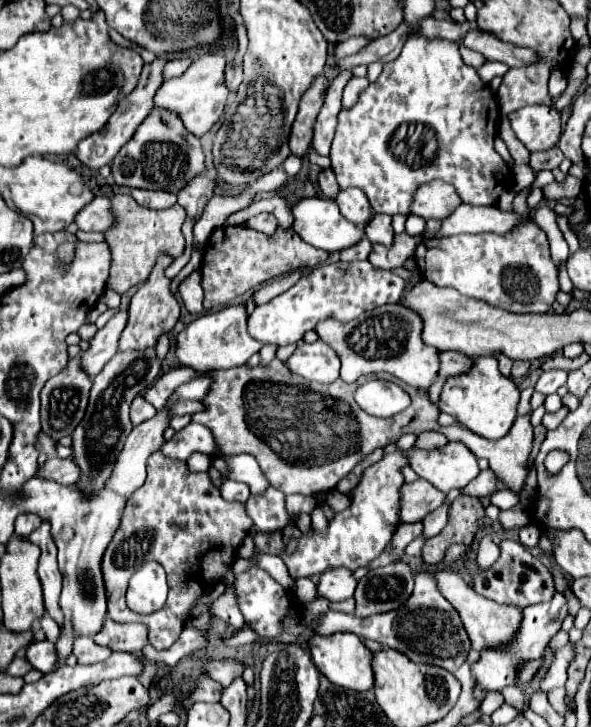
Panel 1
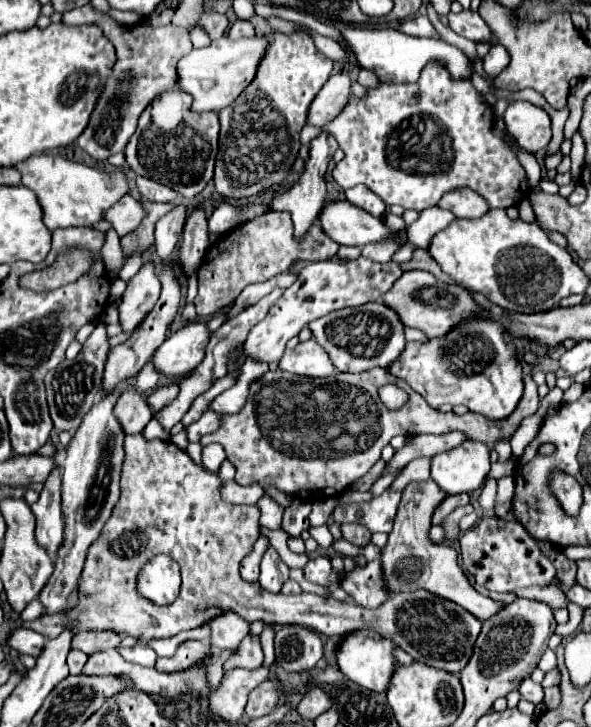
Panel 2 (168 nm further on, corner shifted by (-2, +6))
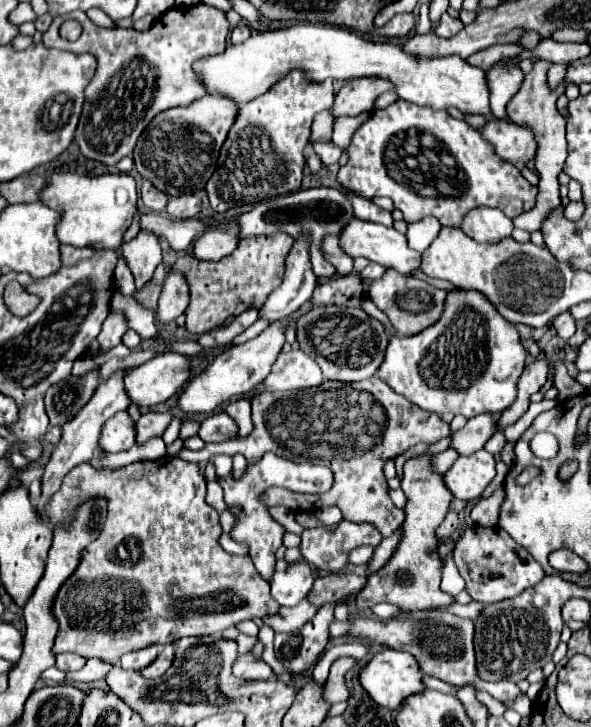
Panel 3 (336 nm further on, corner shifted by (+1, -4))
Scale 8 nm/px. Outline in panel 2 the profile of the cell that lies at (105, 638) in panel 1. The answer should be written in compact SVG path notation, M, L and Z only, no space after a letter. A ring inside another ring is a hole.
M90 630L90 632L76 634L72 640L72 648L78 648L86 654L92 654L92 652L116 648L122 640L124 640L124 636L120 632L110 632L110 630L94 632L94 630Z

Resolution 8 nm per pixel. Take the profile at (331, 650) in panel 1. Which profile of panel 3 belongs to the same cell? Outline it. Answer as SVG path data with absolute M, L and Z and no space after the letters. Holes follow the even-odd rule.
M383 650L379 654L375 654L369 664L365 666L365 670L361 672L361 684L367 690L367 694L383 708L395 710L405 698L409 698L411 694L423 692L423 672L419 668L419 662L407 654L407 652L395 652L395 650Z

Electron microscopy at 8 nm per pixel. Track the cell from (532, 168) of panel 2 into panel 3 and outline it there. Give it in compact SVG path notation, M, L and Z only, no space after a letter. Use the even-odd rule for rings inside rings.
M499 61L486 72L486 76L491 110L495 118L507 118L507 102L517 94L525 74L519 67Z

